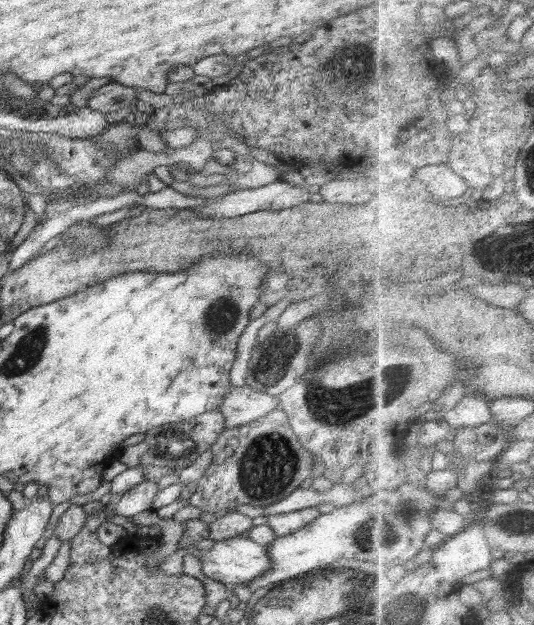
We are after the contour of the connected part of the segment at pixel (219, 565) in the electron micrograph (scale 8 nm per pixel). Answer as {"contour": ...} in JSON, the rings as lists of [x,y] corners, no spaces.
{"contour":[[[235,537],[217,541],[198,557],[207,578],[233,587],[264,575],[271,565],[266,547],[251,539]]]}

